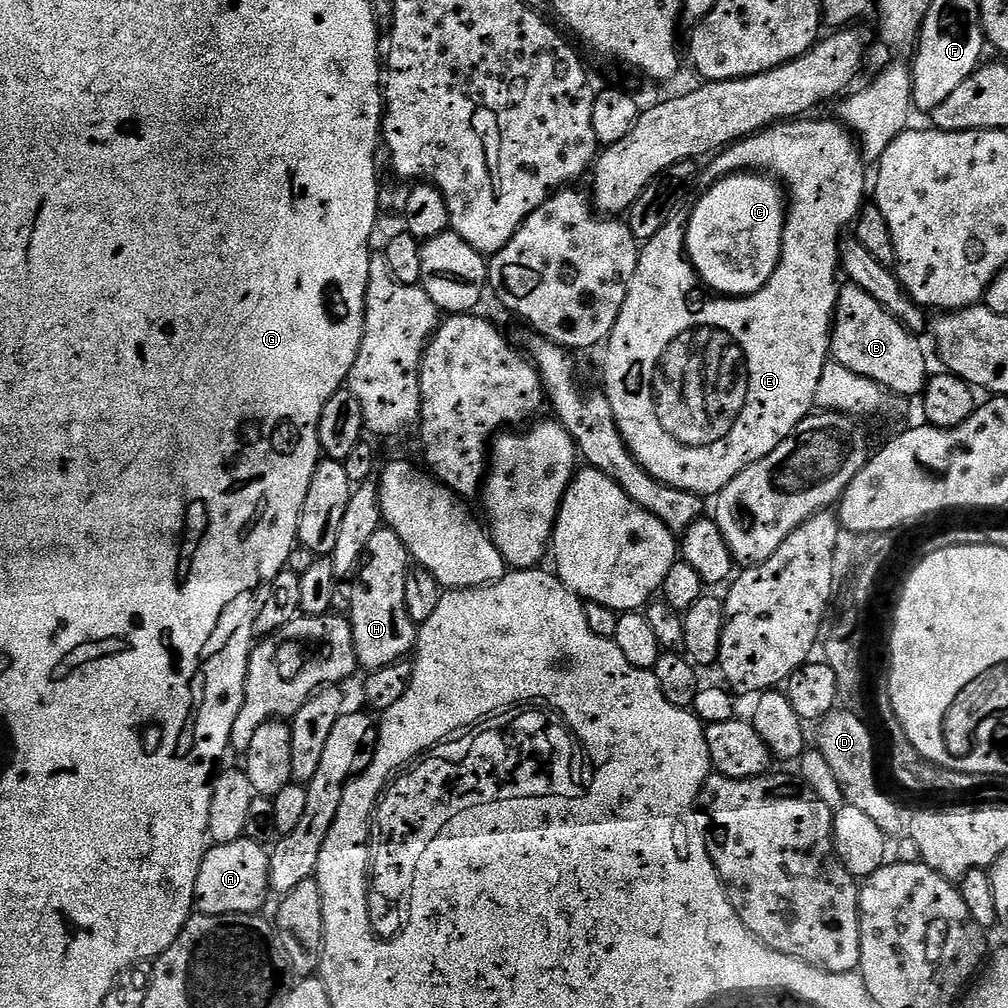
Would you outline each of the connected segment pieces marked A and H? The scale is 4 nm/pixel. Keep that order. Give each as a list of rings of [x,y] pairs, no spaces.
[[[243,838],[225,844],[212,844],[205,851],[202,866],[198,870],[195,911],[201,916],[259,913],[264,899],[270,896],[269,855],[269,849],[265,845]]]
[[[382,526],[366,542],[366,550],[363,554],[355,573],[352,584],[352,597],[348,600],[348,612],[346,619],[352,625],[352,641],[356,651],[356,663],[361,669],[371,670],[385,668],[391,664],[399,664],[404,656],[416,647],[418,625],[406,614],[406,578],[410,567],[410,557],[406,546],[394,529]]]

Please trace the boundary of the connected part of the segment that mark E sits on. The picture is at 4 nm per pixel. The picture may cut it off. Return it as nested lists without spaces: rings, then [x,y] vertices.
[[[797,118],[795,120],[786,120],[779,124],[772,124],[768,128],[763,128],[760,132],[755,132],[752,136],[747,136],[744,140],[736,140],[734,143],[729,144],[727,148],[721,148],[707,161],[708,165],[699,169],[695,187],[700,190],[705,190],[714,186],[717,182],[723,179],[724,176],[729,173],[737,172],[757,172],[763,174],[771,174],[783,187],[786,189],[787,195],[790,197],[790,203],[786,208],[786,215],[784,217],[784,233],[782,234],[781,242],[781,256],[780,261],[777,264],[777,268],[773,272],[773,276],[760,290],[751,296],[738,296],[735,298],[729,298],[725,295],[710,294],[709,289],[701,283],[699,274],[695,271],[692,265],[689,263],[689,259],[685,253],[685,228],[688,225],[689,217],[685,215],[683,211],[677,210],[675,214],[670,218],[670,222],[666,222],[666,226],[662,226],[662,230],[658,230],[658,234],[654,234],[652,240],[647,241],[641,247],[640,261],[638,266],[634,270],[634,278],[630,278],[630,286],[626,290],[626,302],[622,302],[622,310],[618,314],[618,318],[614,322],[612,327],[612,333],[608,335],[606,341],[606,349],[608,353],[604,356],[604,385],[602,385],[602,391],[607,396],[610,402],[610,410],[614,410],[614,418],[618,422],[618,430],[622,434],[622,438],[626,442],[626,446],[634,454],[634,458],[642,467],[644,467],[649,474],[654,478],[658,478],[658,482],[662,482],[666,486],[674,486],[678,490],[686,490],[687,492],[693,492],[694,495],[701,498],[715,497],[722,489],[730,482],[734,482],[734,478],[738,478],[738,474],[742,474],[742,470],[749,468],[754,462],[758,462],[762,458],[766,458],[766,454],[770,454],[770,450],[774,450],[774,446],[778,446],[784,441],[790,433],[798,426],[798,422],[802,422],[810,413],[817,407],[816,395],[818,394],[818,382],[822,379],[822,370],[824,365],[829,363],[830,349],[832,346],[832,320],[836,316],[836,303],[840,297],[841,285],[836,284],[836,275],[841,275],[842,269],[840,267],[840,245],[842,243],[842,237],[845,235],[844,228],[851,229],[857,216],[860,215],[860,209],[864,207],[866,203],[866,197],[864,197],[864,187],[869,187],[870,180],[864,177],[864,167],[866,167],[866,161],[862,155],[861,149],[858,147],[857,141],[850,135],[849,129],[845,127],[839,119],[833,118],[833,120],[812,120],[813,118]]]

